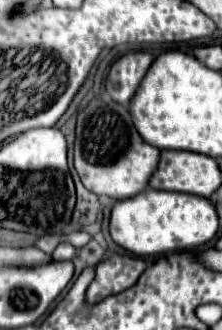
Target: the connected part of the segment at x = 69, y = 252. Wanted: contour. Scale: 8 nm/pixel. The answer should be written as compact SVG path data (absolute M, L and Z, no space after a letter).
M59 244L53 252L53 260L73 260L77 256L77 250L71 244Z

